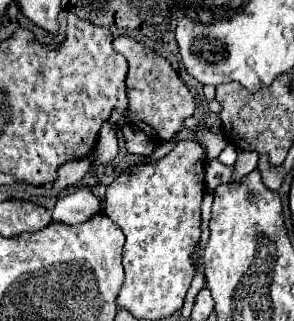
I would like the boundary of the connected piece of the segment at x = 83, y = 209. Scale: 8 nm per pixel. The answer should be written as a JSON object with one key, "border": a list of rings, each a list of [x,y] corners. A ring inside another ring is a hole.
{"border":[[[78,187],[74,193],[56,201],[52,209],[52,219],[66,225],[76,225],[88,221],[92,215],[100,213],[100,199],[88,187]]]}

